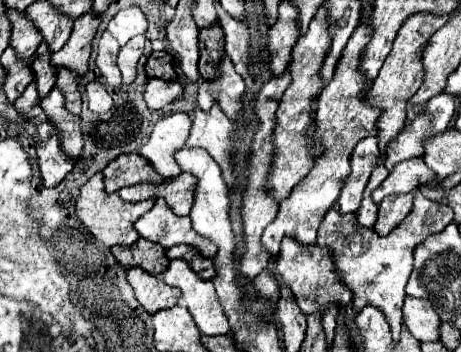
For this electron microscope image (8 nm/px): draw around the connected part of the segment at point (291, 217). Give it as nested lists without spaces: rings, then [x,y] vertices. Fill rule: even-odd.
[[[361,17],[357,29],[353,31],[353,35],[349,37],[343,49],[333,81],[323,89],[319,97],[317,115],[315,115],[317,117],[315,137],[317,143],[325,147],[325,151],[313,161],[315,165],[307,173],[307,177],[297,187],[293,187],[289,199],[285,199],[285,203],[279,205],[279,213],[275,221],[265,229],[263,245],[271,255],[277,255],[281,239],[285,235],[293,235],[301,243],[315,243],[317,227],[325,211],[329,211],[331,205],[337,201],[337,195],[341,193],[341,187],[345,183],[345,175],[349,175],[349,155],[353,153],[353,147],[365,137],[377,135],[377,115],[381,115],[381,111],[365,103],[365,95],[361,95],[361,83],[365,81],[361,79],[361,71],[357,71],[357,59],[361,59],[361,47],[365,47],[369,35],[373,35],[373,31],[369,31],[369,21]]]

